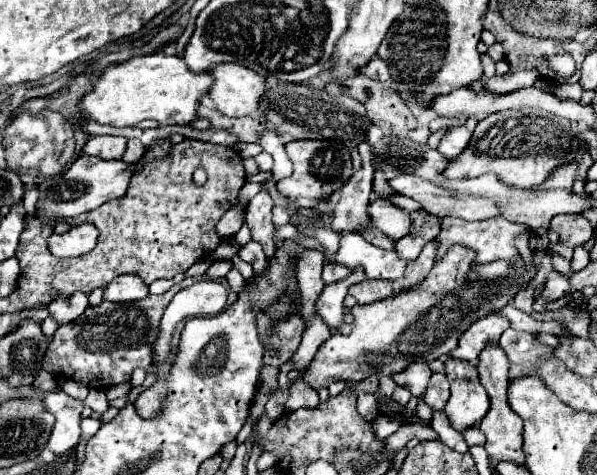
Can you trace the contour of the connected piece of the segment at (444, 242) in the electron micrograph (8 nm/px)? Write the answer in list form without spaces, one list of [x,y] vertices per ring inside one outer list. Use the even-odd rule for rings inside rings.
[[[445,217],[441,219],[441,231],[437,235],[437,255],[435,261],[443,259],[447,255],[447,251],[453,245],[463,245],[471,251],[475,251],[475,261],[471,265],[471,269],[483,265],[483,263],[491,263],[491,261],[517,261],[519,249],[515,247],[515,239],[519,233],[531,233],[529,227],[525,227],[523,223],[515,223],[515,221],[507,221],[503,217],[493,217],[493,219],[485,219],[485,221],[465,221],[459,217]]]

